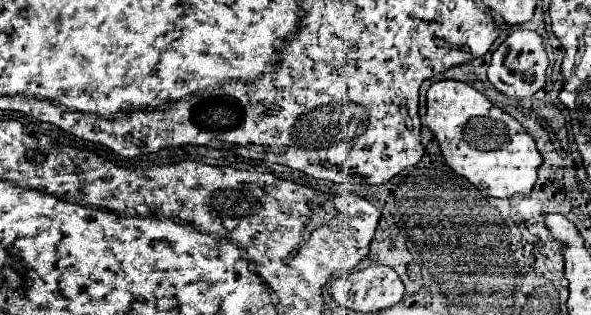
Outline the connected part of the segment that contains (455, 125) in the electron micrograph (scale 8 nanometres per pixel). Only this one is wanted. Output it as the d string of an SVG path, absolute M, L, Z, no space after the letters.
M438 80L430 86L426 104L426 126L440 144L446 164L478 190L496 198L530 192L542 156L528 132L504 110L466 82Z

